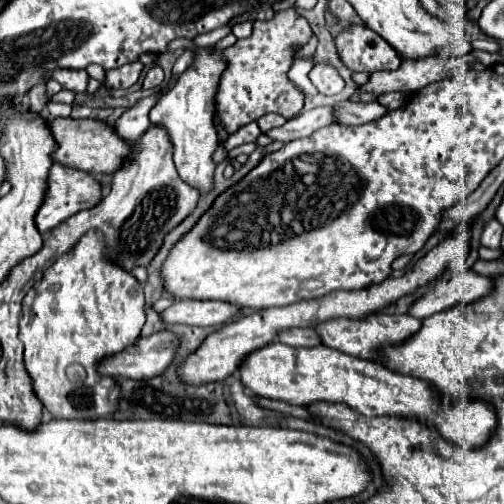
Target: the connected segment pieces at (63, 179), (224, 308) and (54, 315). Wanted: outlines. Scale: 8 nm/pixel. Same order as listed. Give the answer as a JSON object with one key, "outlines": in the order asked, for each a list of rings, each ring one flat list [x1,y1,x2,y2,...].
{"outlines":[[[54,163,54,165,50,167,48,189,46,189,42,207,40,207,40,211,36,213,36,217,34,217,36,227,38,227,40,233,52,231,54,227,58,227,62,221,66,221,66,219,72,217,74,213,78,213,78,211,82,211,82,209,94,207,100,199,102,199,102,187,100,187,100,183,98,183,96,177,92,177,92,175,88,175,88,173,82,173,82,171,78,171,78,169,70,169,70,167,64,167,64,165]],[[174,301,160,319,164,323,182,323,182,325,222,325,238,313,236,305,222,301]],[[94,229,82,235,66,255,58,257,56,263,44,271,42,279,22,301,20,341,24,343,24,363,32,377,34,393,54,419,98,419,110,417,116,411,118,383,112,377,100,377,96,373,96,363,136,343,146,321,142,283,124,267,114,265,106,251,108,247,102,231]]]}

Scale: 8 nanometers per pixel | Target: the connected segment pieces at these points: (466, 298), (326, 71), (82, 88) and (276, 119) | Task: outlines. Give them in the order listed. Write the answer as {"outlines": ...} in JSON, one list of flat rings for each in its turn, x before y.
{"outlines":[[[472,269,440,277,438,283,432,289,428,289,428,293,424,293,410,305,408,315,416,319,426,319,456,303,472,303,474,299,484,297,490,291,490,287,492,281,474,273]],[[314,63,308,77,322,95,338,95,346,87,338,69,330,63]],[[64,69,64,71,52,71,50,79,58,81,64,89,70,89,74,93,86,93,88,89,88,73,84,69,80,71,72,71,72,69]],[[268,113,268,115,260,117,256,123,258,123,258,127,262,129,262,133,266,133,266,131,270,131,270,129,274,129,274,127,280,127,280,125,284,125,284,123,286,123,286,119,282,119,282,115]]]}

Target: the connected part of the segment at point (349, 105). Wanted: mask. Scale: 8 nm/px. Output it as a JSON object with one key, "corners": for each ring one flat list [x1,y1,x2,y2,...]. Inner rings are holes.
{"corners":[[340,101,334,105,334,115,338,115,338,123,342,125,362,125,382,117,388,109,380,103,362,103,362,101]]}

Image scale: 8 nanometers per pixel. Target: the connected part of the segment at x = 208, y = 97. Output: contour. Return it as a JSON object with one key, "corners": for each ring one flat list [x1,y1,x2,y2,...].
{"corners":[[178,38,170,43,170,48,179,48,179,46,194,49,198,51,198,55,194,63,180,75,174,89,164,97,160,97,160,101,152,107,150,121,160,123,168,129,174,145,174,163,180,177,192,187,200,189,200,193,206,193,212,189,212,173,216,167,212,161,212,153,218,145,218,133,214,129,214,101,216,101,218,79,226,69,226,59,214,49,208,51,194,47,192,41,186,38]]}

